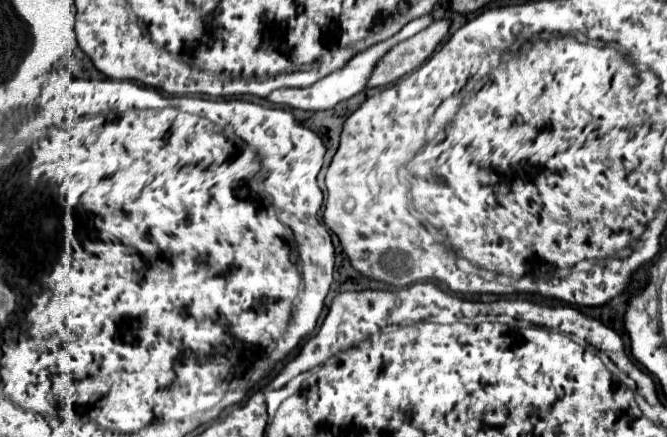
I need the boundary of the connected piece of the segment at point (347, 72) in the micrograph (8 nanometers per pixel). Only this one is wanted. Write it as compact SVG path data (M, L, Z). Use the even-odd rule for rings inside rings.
M426 14L426 16L420 16L412 22L408 22L396 36L384 40L384 42L378 42L374 46L370 46L368 50L356 54L344 68L332 72L330 76L318 80L316 84L308 86L308 88L282 88L282 90L274 90L268 100L274 102L274 104L280 104L280 106L288 106L288 108L298 108L298 110L332 110L338 102L342 100L348 100L352 98L354 94L358 92L364 92L368 88L368 76L372 76L372 68L376 68L376 60L380 60L380 56L384 56L384 52L388 52L388 48L394 48L396 44L400 44L400 40L408 40L412 38L414 34L418 34L420 30L424 30L428 24L432 24L432 14Z

